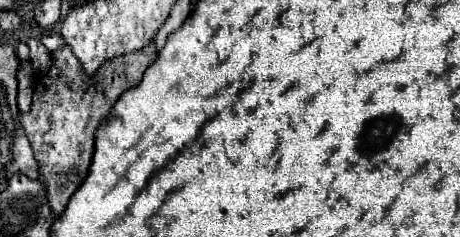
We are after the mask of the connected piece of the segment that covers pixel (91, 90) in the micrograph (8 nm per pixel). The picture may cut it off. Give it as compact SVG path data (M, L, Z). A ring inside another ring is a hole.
M154 44L144 46L144 50L134 50L132 54L124 54L120 58L112 58L100 66L100 70L92 76L86 76L80 70L80 62L68 46L52 52L52 66L48 72L38 76L34 88L34 104L32 112L20 116L20 124L30 140L34 158L40 164L38 180L48 188L48 202L52 206L52 214L58 218L70 196L80 188L84 178L88 176L88 168L92 162L94 150L94 132L100 122L110 114L112 106L128 88L138 86L146 68L158 58L158 50Z

